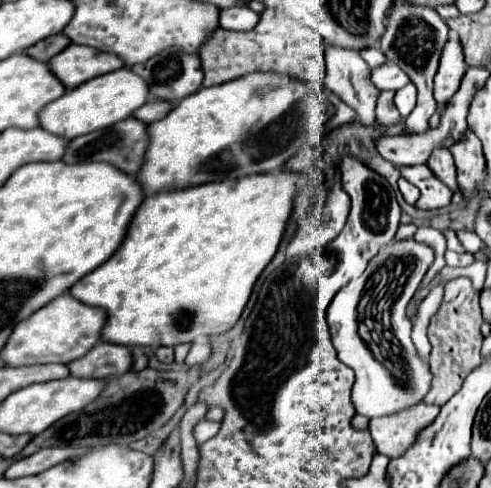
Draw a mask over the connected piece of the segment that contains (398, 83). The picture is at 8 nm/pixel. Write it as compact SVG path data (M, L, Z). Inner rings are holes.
M385 63L383 67L377 67L373 69L373 83L379 87L379 89L401 89L403 85L409 85L411 79L407 73L403 73L401 67L393 65L393 63ZM405 75L405 79L403 79Z

